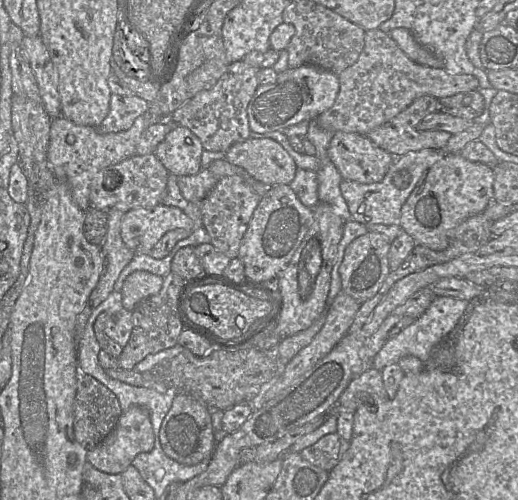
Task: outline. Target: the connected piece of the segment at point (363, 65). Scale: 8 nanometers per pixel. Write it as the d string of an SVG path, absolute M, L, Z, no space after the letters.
M380 29L365 31L364 47L357 61L338 77L339 92L334 104L315 118L319 127L333 133L343 131L367 135L390 121L418 97L432 95L440 99L480 88L478 79L473 75L449 74L442 68L414 62Z

